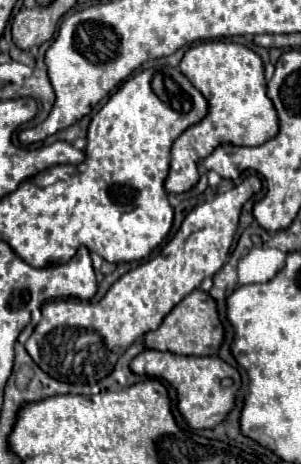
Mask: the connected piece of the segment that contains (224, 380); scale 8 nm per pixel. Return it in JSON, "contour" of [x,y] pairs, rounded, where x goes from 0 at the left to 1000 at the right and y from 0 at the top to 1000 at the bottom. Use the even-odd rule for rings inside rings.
{"contour":[[[478,752],[465,765],[452,765],[432,782],[432,795],[458,808],[518,813],[538,821],[558,821],[591,843],[591,877],[605,899],[625,907],[645,925],[704,925],[757,899],[757,890],[777,881],[784,847],[797,838],[804,813],[791,795],[738,778],[724,765],[704,769],[618,769],[585,761],[545,761],[518,752]]]}

